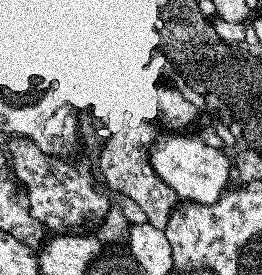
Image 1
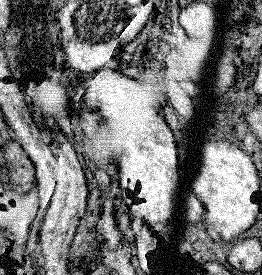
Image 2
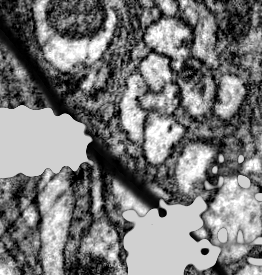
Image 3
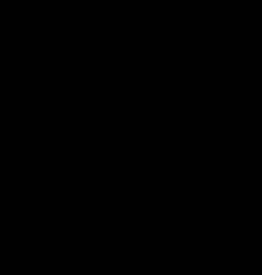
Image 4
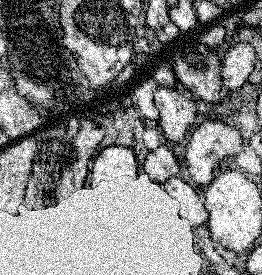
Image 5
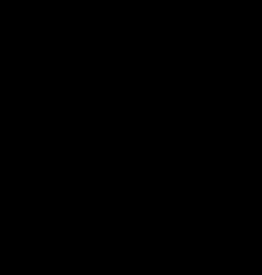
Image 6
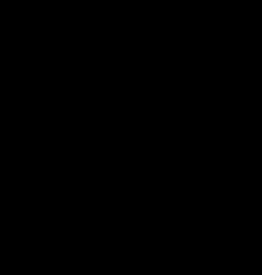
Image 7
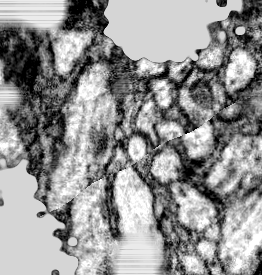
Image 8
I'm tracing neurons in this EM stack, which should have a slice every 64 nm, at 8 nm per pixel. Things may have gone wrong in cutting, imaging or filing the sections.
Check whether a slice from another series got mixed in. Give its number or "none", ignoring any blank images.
1

